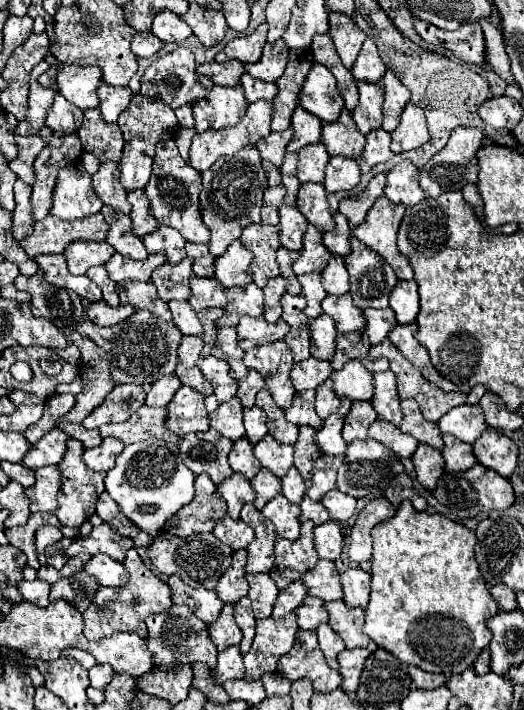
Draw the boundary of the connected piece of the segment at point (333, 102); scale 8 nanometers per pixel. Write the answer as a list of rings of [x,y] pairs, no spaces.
[[[315,63],[311,67],[309,75],[305,77],[305,85],[299,93],[299,107],[313,113],[323,123],[337,121],[343,109],[343,99],[337,91],[335,77],[325,65]]]

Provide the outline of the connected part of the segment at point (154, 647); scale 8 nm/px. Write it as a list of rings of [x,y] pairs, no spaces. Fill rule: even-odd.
[[[173,605],[165,613],[147,617],[149,629],[149,651],[153,653],[153,669],[169,669],[169,665],[191,665],[191,663],[205,663],[213,669],[217,663],[217,649],[207,635],[207,625],[199,621],[185,605]]]

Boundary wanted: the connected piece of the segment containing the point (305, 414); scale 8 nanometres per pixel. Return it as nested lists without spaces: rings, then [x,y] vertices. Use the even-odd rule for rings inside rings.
[[[315,391],[295,393],[293,405],[285,409],[285,419],[295,425],[309,425],[313,429],[321,429],[323,421],[315,413]]]

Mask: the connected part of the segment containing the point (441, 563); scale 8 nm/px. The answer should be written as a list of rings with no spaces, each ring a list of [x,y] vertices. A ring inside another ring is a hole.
[[[405,501],[399,505],[395,517],[379,523],[371,531],[371,537],[371,601],[365,607],[363,631],[379,647],[385,647],[389,653],[399,657],[399,661],[421,667],[423,671],[445,673],[449,677],[471,667],[477,655],[491,643],[491,633],[485,627],[485,621],[499,611],[475,561],[475,533],[445,515],[419,513],[413,509],[411,501]]]

